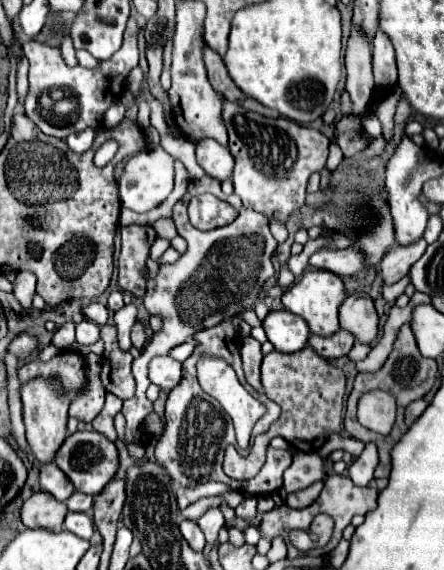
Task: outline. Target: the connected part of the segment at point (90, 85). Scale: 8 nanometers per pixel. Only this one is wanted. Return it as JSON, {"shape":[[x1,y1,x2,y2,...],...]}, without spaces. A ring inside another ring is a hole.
{"shape":[[131,16,127,22,121,48,109,60,101,60,95,70,89,70,83,66,71,68,65,64,59,48,47,46,39,40,25,42,23,54,29,60,29,94,25,100,25,114,29,116,29,120,33,120,43,134,55,136,55,138,67,138,73,132,99,128,103,114,113,100,105,96,111,84,111,72,119,70,117,66,121,66,121,78,125,78,123,68,129,68,131,72,138,65,138,34,137,20],[53,90,61,90,61,96,53,94]]}

